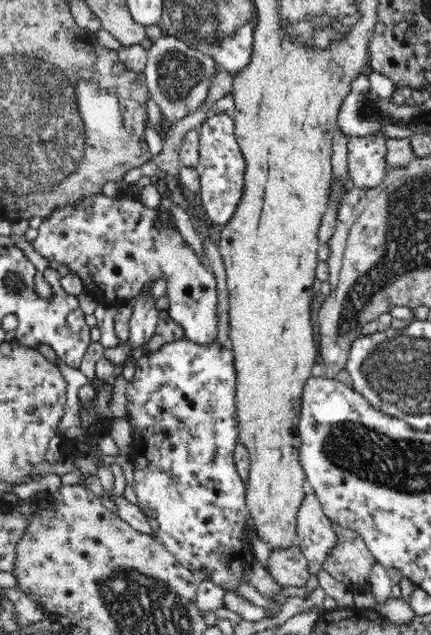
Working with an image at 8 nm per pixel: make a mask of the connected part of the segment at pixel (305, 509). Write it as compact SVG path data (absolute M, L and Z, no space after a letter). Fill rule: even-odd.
M307 487L297 513L296 544L302 549L308 561L308 572L311 576L317 576L324 562L324 556L336 544L336 533L332 526L322 511L322 504L316 493Z

